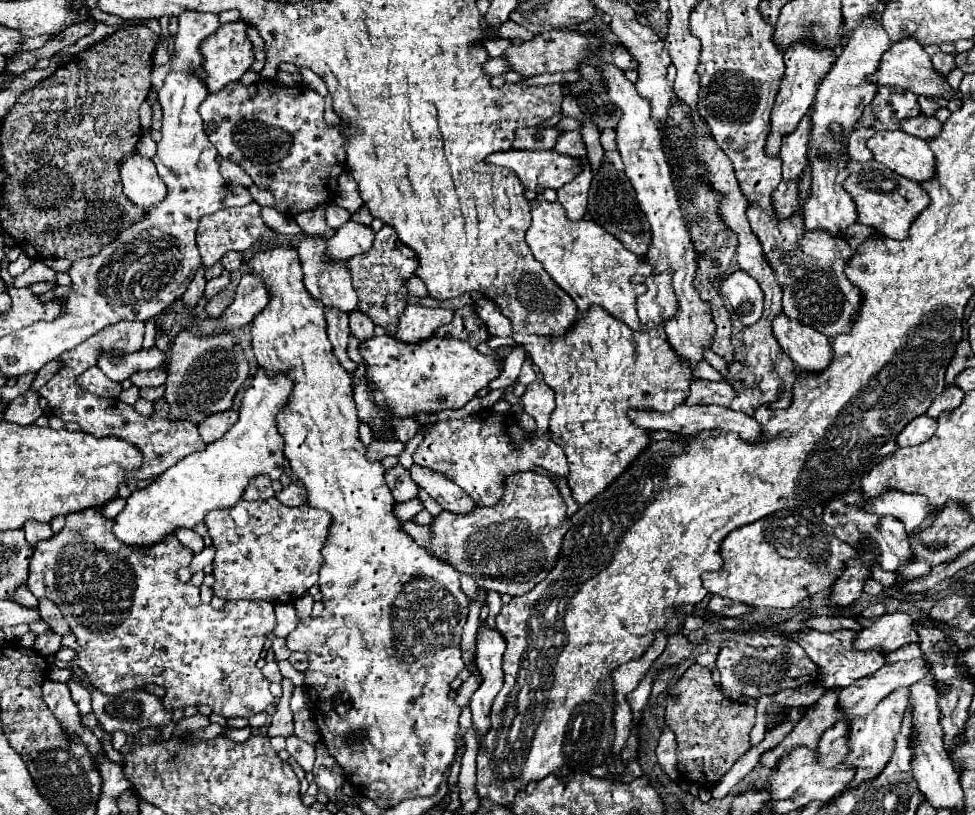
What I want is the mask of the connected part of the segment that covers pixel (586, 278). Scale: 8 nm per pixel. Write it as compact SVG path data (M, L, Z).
M543 198L531 200L531 218L533 222L527 230L527 244L533 256L545 266L553 282L573 298L579 310L587 310L589 304L597 304L615 318L629 324L633 330L641 330L639 318L635 314L635 298L645 292L645 284L635 282L635 276L649 276L653 268L629 252L597 222L569 220L565 216L565 208L559 202L547 202Z

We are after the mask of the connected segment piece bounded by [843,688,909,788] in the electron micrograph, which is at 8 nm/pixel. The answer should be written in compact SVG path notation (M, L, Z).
M909 688L895 690L893 694L885 696L871 714L867 714L865 718L857 718L857 722L851 722L849 734L847 734L849 754L843 760L845 764L855 766L855 778L851 780L849 788L857 788L863 782L877 778L881 774L881 770L887 766L887 762L895 750L895 734L901 728L901 720L903 720L903 714L907 708L907 696L909 696Z

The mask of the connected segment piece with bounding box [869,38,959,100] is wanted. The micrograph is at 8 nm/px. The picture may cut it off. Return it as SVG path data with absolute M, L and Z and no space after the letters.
M903 38L899 42L893 42L889 50L883 52L879 68L869 76L869 82L875 86L901 86L913 94L925 94L925 96L945 96L949 98L959 98L959 92L953 94L945 76L937 74L931 66L929 54L923 50L923 46L915 38Z

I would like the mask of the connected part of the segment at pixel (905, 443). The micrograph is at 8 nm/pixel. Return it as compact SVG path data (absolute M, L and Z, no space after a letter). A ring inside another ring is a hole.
M923 414L921 418L915 418L913 422L909 422L909 426L905 426L905 430L901 430L901 434L897 436L897 446L899 448L919 446L935 434L935 428L937 428L935 420Z

